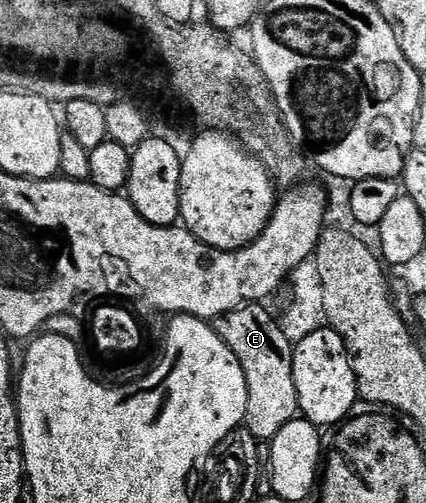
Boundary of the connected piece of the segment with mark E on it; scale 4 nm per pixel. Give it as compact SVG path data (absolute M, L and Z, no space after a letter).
M249 304L215 319L216 335L234 352L246 376L246 416L243 425L253 434L256 442L271 442L286 424L298 417L300 401L298 388L294 388L292 351L294 342L284 334L283 325L272 319L264 304Z

